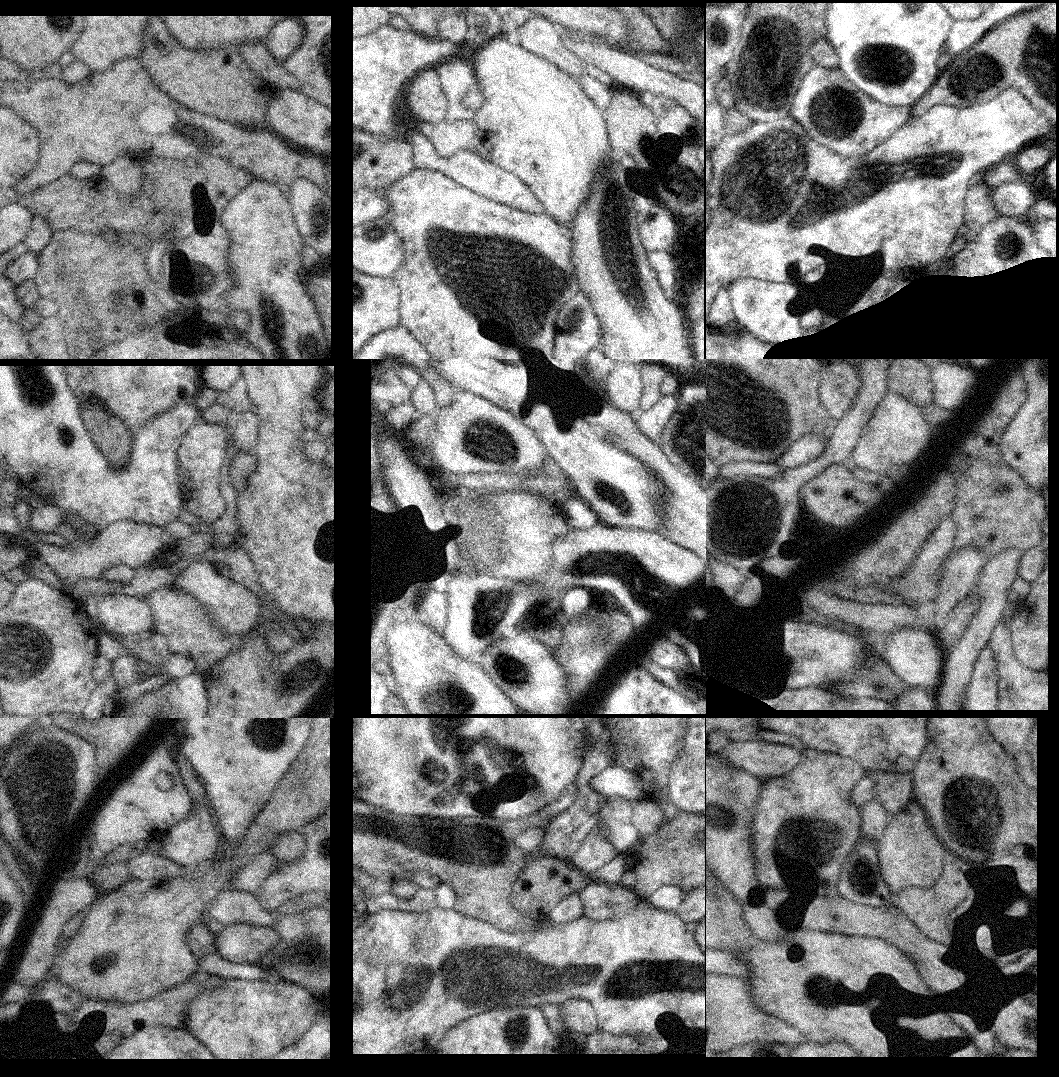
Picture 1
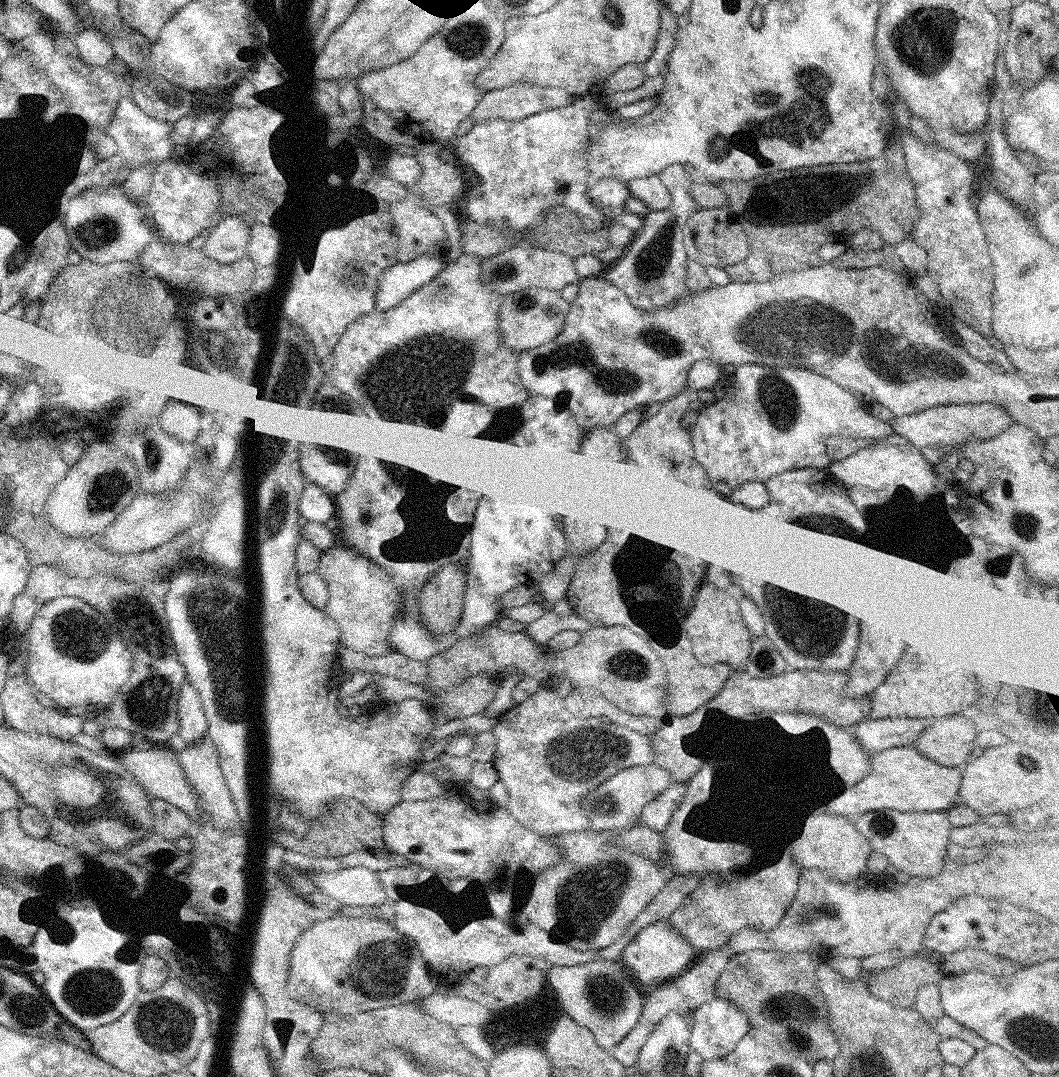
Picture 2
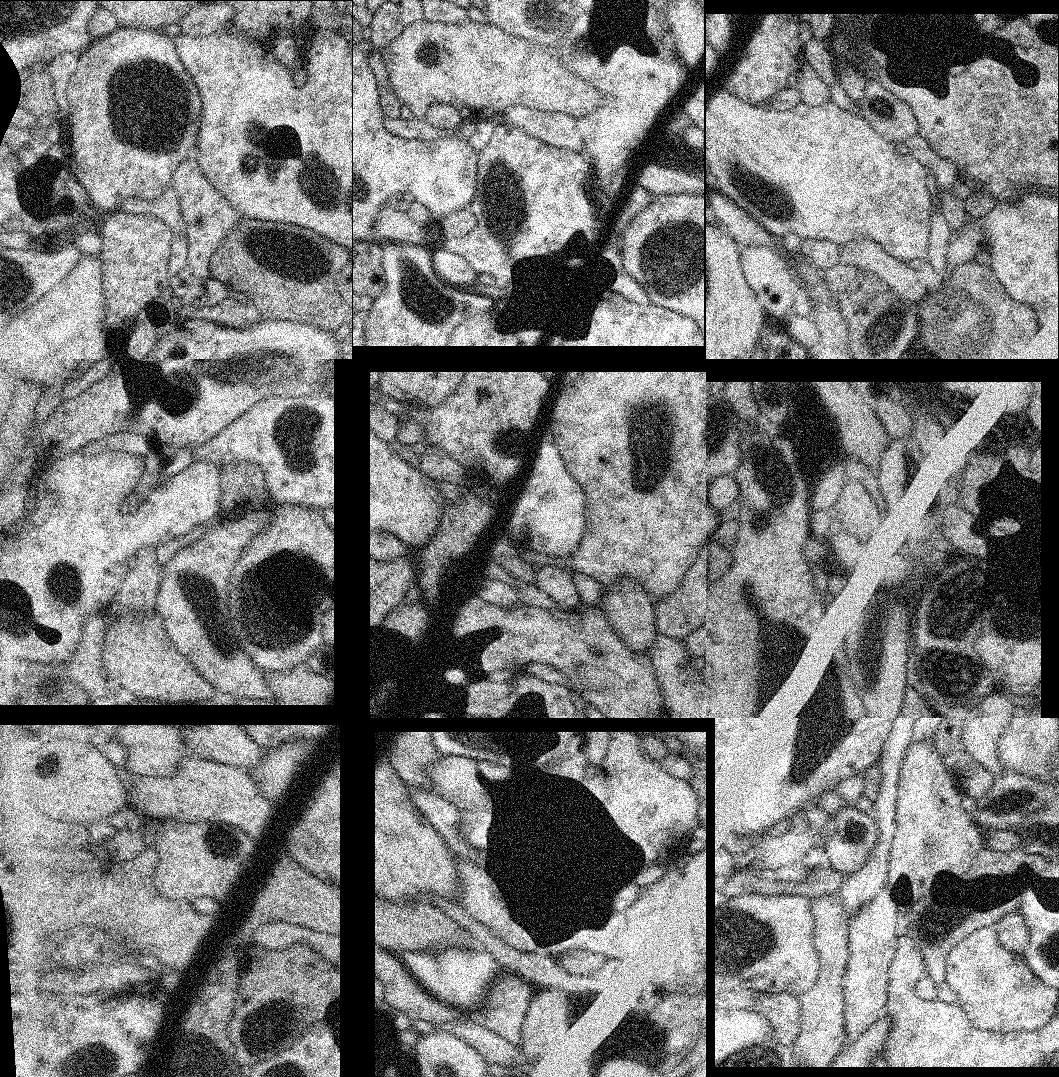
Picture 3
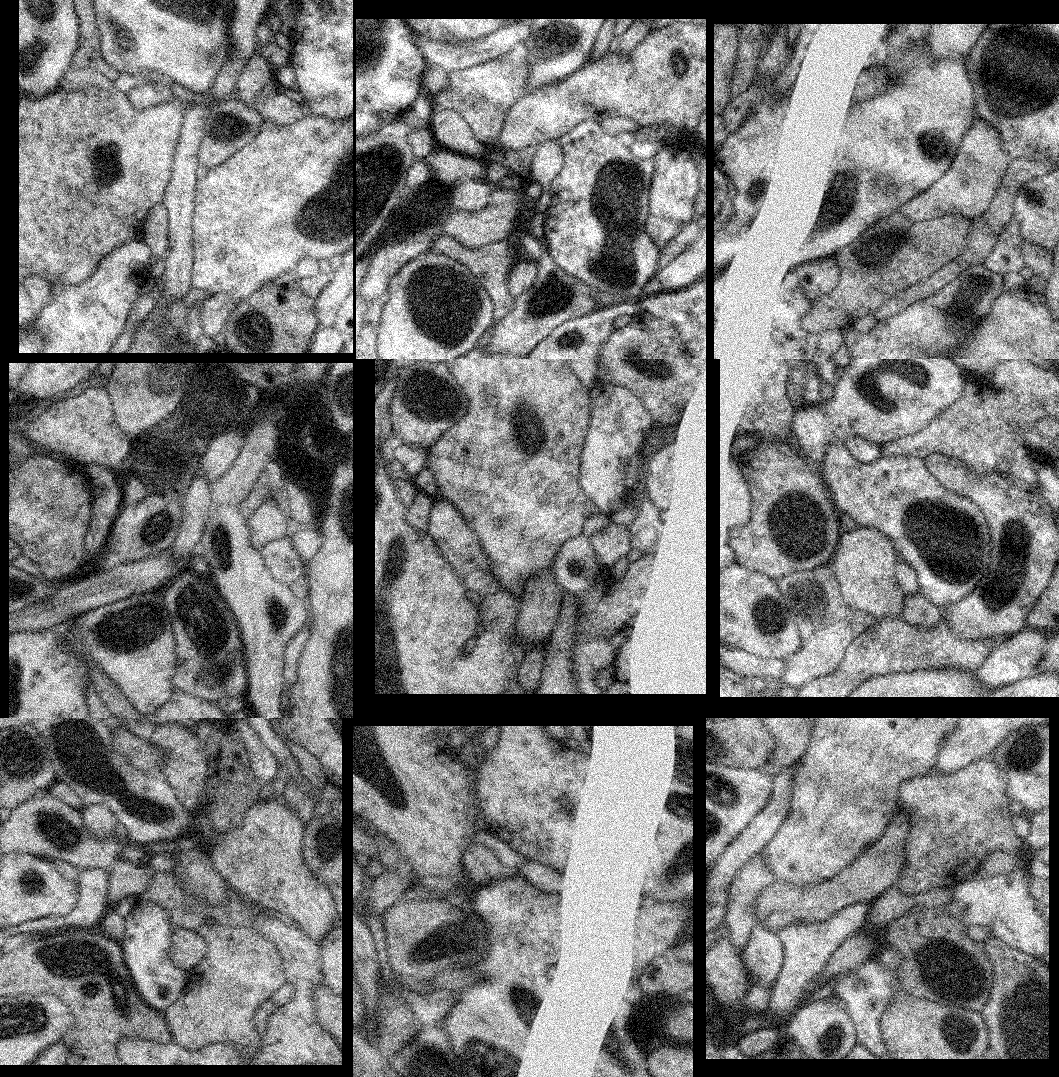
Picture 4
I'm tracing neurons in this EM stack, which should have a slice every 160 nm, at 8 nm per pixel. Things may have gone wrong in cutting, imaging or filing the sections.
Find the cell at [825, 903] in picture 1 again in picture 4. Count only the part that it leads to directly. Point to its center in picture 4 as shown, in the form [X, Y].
[891, 646]

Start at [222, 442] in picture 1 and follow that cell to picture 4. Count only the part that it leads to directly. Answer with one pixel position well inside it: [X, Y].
[461, 546]

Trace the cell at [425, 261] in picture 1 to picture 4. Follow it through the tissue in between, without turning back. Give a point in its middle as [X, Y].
[513, 460]

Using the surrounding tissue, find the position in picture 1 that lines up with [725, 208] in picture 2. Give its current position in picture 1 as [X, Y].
[548, 849]

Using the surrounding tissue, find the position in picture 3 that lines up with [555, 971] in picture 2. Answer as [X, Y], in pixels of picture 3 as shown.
[544, 961]

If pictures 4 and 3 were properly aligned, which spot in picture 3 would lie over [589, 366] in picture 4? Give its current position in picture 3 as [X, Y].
[574, 403]

